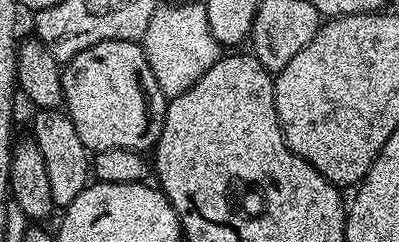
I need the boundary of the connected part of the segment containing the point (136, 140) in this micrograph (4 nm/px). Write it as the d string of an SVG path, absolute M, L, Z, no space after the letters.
M104 40L95 46L87 46L87 50L75 54L75 58L64 61L61 80L64 107L75 131L79 133L79 142L83 142L90 153L116 148L144 153L145 148L152 149L156 145L163 130L167 97L156 81L140 43L132 40Z

